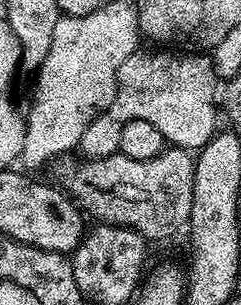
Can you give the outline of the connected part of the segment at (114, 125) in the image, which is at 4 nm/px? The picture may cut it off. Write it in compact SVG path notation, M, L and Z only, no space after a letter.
M156 49L160 51L150 51L148 53L143 53L143 51L137 51L134 54L131 54L130 57L126 59L119 66L119 71L116 74L116 89L115 89L115 97L114 101L111 102L111 105L108 106L106 111L103 111L98 117L94 119L86 127L86 132L80 138L80 146L79 150L81 153L83 152L85 158L100 158L102 156L110 156L115 155L119 152L119 147L121 143L121 131L124 128L124 125L129 123L130 121L140 120L147 121L150 125L154 125L156 129L160 133L162 133L165 142L170 144L171 146L181 147L187 151L197 151L204 147L205 144L212 139L212 136L215 135L218 124L216 124L216 111L218 115L218 87L216 91L216 86L218 86L218 80L216 74L214 73L213 63L211 56L204 54L200 51L193 51L190 49Z

